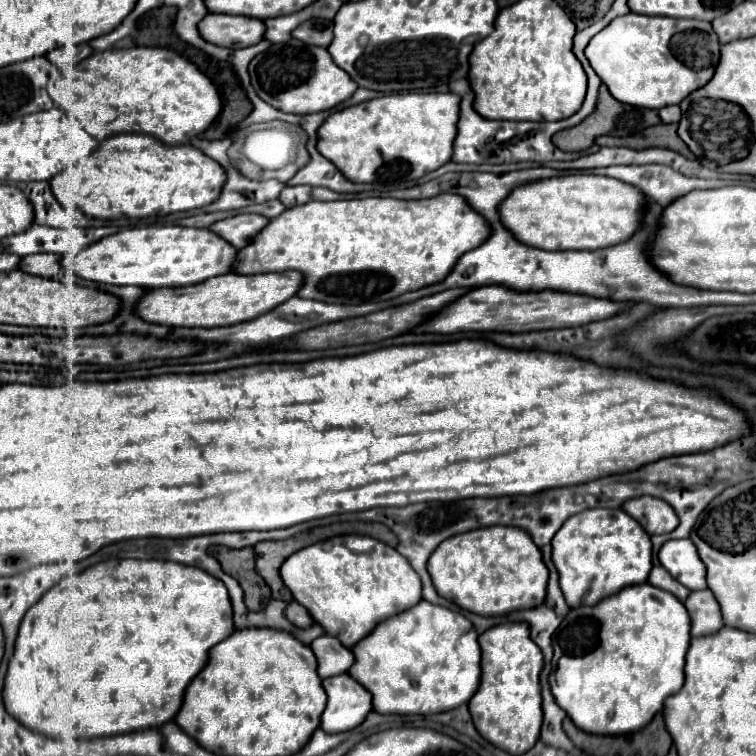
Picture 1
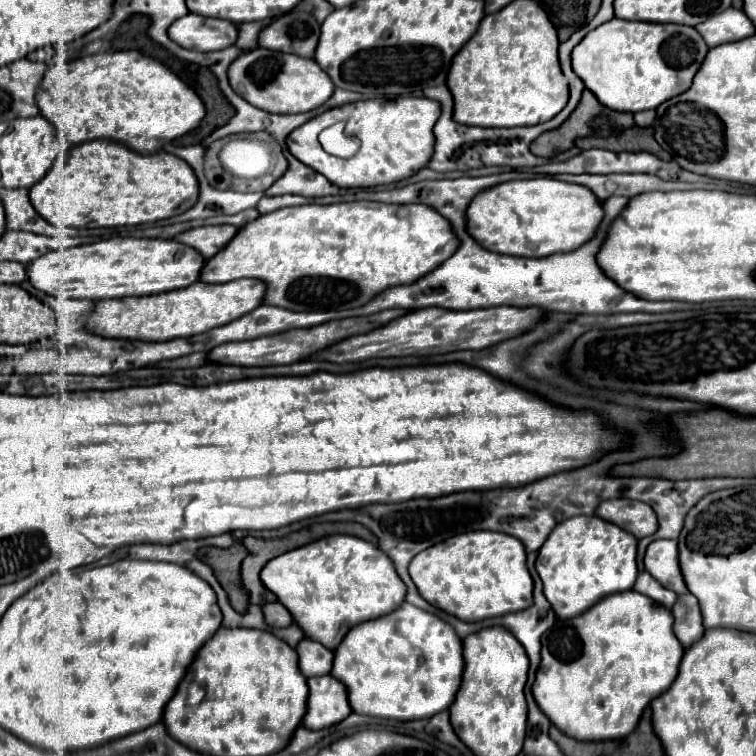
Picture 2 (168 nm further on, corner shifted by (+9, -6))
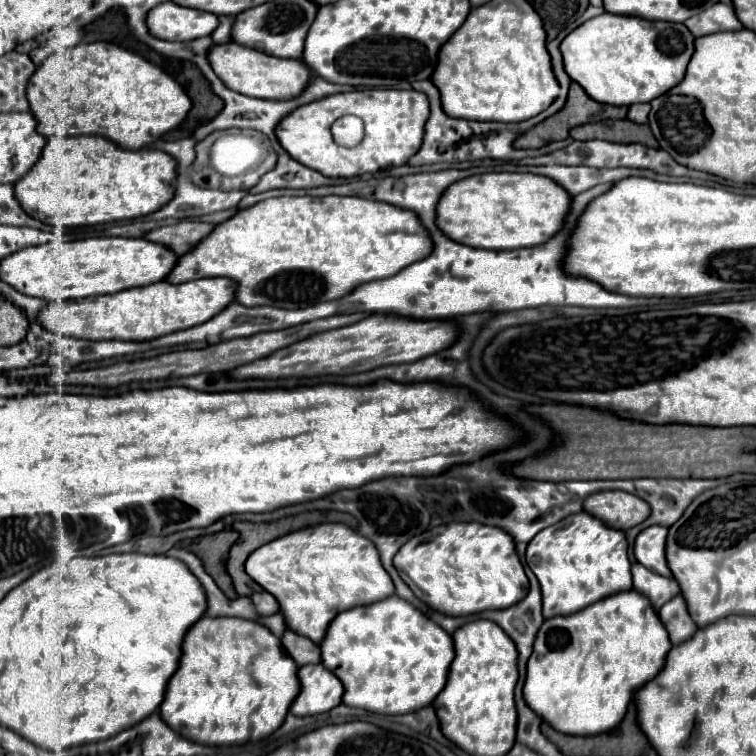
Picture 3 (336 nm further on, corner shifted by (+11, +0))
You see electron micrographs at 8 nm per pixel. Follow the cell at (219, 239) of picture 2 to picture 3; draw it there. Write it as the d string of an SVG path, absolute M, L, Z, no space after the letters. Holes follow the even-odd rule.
M181 221L169 227L157 227L145 235L145 239L153 243L167 245L175 255L183 255L191 251L203 237L213 231L213 225L201 221Z

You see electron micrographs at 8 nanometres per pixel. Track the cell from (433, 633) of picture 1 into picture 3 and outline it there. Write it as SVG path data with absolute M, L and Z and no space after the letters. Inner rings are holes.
M395 595L383 601L375 601L373 605L359 605L357 609L339 613L333 625L329 625L325 641L321 641L321 663L329 671L333 671L347 689L347 695L343 695L343 703L381 715L413 713L429 705L445 687L453 657L455 653L451 637L413 605Z

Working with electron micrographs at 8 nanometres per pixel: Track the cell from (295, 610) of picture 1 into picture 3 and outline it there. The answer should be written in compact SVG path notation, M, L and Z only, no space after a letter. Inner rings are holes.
M267 591L253 593L251 601L253 601L253 605L255 605L255 609L257 609L259 615L273 615L273 613L279 611L279 605L277 605L275 597L271 593L267 593Z

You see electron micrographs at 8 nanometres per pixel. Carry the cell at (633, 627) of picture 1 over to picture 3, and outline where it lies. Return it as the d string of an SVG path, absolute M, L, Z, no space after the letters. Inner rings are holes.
M633 589L621 591L573 615L543 621L537 631L533 655L527 663L527 685L523 687L523 695L527 695L527 705L553 729L567 735L599 735L621 723L633 693L663 669L669 649L669 635L649 599Z

